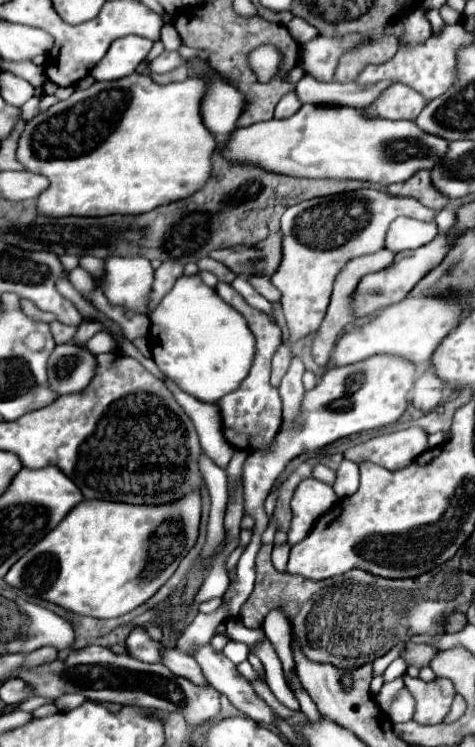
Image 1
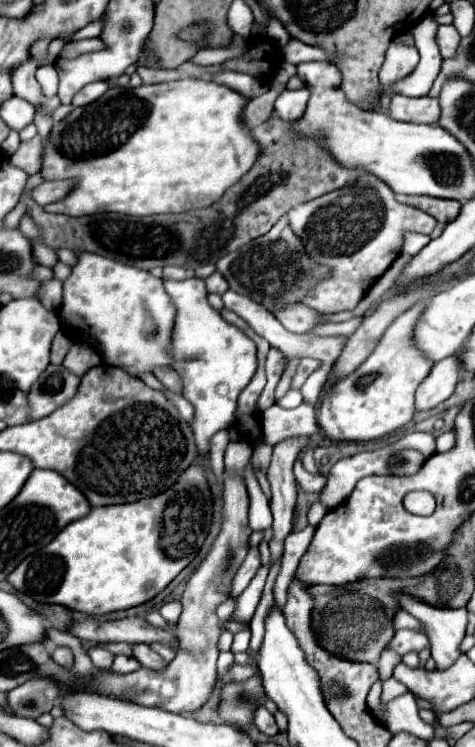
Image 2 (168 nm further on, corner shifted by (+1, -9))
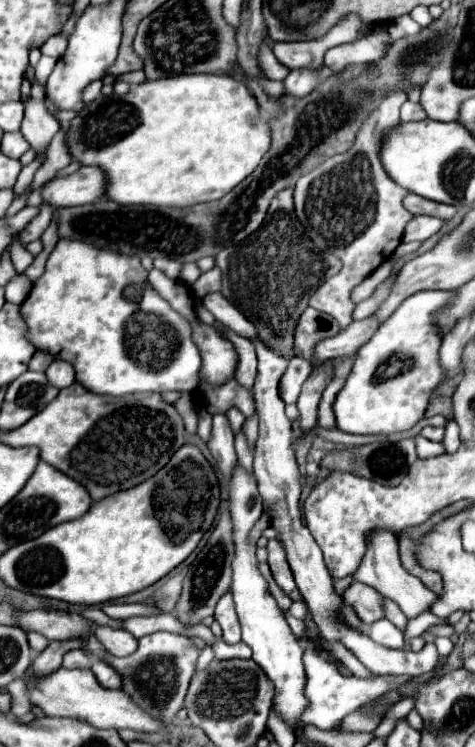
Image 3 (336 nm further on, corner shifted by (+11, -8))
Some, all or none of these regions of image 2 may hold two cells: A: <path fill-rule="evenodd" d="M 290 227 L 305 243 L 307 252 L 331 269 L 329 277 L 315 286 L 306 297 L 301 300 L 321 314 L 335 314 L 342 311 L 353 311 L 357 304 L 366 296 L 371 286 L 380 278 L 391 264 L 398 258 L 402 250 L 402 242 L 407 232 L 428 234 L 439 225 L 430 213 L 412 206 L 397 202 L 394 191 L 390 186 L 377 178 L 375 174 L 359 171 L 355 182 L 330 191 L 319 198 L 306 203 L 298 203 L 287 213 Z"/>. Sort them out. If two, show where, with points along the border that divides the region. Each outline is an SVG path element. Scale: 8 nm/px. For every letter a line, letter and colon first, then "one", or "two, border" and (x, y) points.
A: one

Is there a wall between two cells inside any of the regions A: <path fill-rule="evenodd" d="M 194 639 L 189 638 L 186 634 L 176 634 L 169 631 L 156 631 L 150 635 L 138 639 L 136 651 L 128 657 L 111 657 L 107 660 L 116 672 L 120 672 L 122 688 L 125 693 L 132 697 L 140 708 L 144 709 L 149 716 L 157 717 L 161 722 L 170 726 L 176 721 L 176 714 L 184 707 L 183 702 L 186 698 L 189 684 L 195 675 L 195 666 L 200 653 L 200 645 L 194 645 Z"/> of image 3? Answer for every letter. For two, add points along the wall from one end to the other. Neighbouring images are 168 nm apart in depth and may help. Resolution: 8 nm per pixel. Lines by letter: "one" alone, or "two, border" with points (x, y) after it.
A: one

